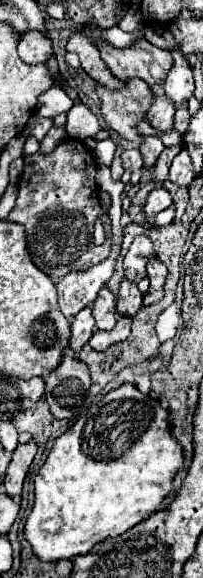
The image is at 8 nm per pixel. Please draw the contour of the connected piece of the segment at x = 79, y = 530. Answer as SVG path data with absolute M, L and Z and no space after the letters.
M121 384L119 388L107 392L83 418L79 418L65 434L61 434L55 440L55 444L53 444L53 448L51 448L45 464L41 466L39 474L35 476L35 504L33 504L33 510L31 510L29 518L27 518L27 524L25 524L25 538L29 540L29 544L33 546L33 552L43 562L57 562L57 560L63 560L63 558L69 558L71 560L71 558L75 558L79 554L87 554L97 542L101 542L101 540L105 540L109 536L119 536L125 530L129 530L135 524L139 524L141 520L145 520L147 516L151 516L153 512L157 512L159 506L161 506L161 502L163 502L163 498L173 490L175 474L183 468L183 462L185 462L183 448L177 442L177 438L173 436L173 432L171 432L169 412L159 404L159 400L153 400L151 396L139 392L133 384Z

